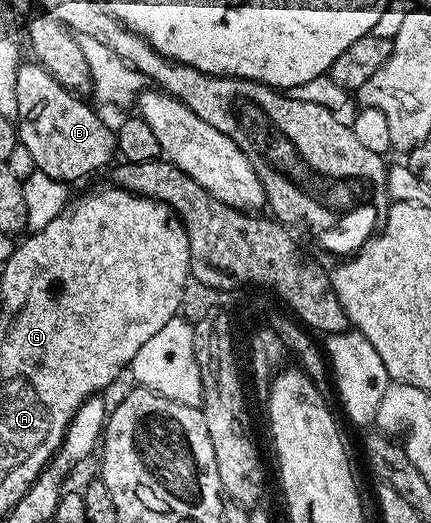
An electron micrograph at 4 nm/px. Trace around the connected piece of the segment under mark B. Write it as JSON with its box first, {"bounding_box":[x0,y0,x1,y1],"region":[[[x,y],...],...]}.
{"bounding_box":[16,62,117,182],"region":[[[37,62],[21,63],[16,83],[18,94],[18,140],[36,163],[36,171],[50,174],[50,178],[72,182],[76,172],[96,172],[103,164],[111,165],[112,156],[117,155],[116,134],[110,127],[104,125],[104,120],[88,104],[83,104],[81,97],[75,92],[67,92],[58,81],[53,78],[43,65]]]}

